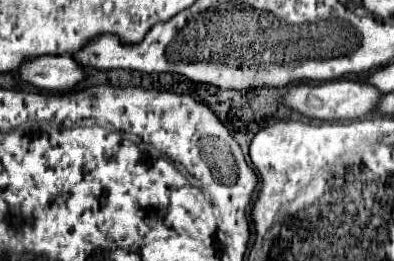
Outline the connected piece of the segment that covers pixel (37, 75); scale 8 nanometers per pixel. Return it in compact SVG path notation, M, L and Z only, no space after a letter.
M43 55L41 59L29 59L17 77L37 89L63 91L75 87L85 75L81 65L71 55Z

